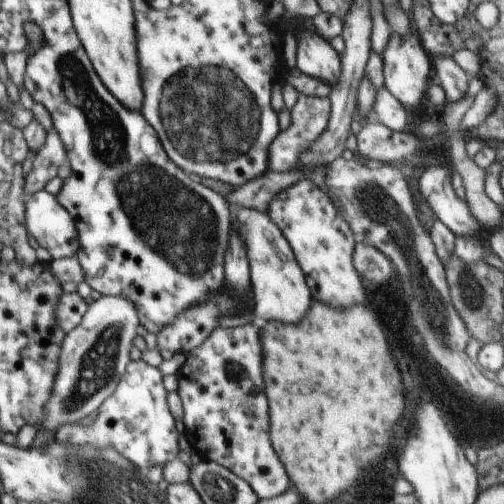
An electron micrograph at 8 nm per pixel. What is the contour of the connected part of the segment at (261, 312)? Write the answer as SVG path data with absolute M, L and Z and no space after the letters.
M237 209L234 223L247 246L251 272L251 292L254 298L252 312L257 320L278 320L284 324L300 322L312 304L312 291L305 281L305 274L296 262L293 248L284 233L272 219L256 209Z

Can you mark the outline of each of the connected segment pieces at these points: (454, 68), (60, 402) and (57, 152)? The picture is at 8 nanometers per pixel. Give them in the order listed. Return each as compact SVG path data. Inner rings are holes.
M431 56L433 80L444 89L446 103L455 103L466 97L470 75L452 57Z
M102 295L98 300L89 300L86 312L80 324L73 328L62 341L59 354L59 367L55 376L55 383L51 397L44 408L45 418L38 429L58 430L58 428L76 422L94 412L108 398L118 386L122 375L127 371L127 364L131 361L130 350L135 344L133 340L138 336L136 330L140 326L139 312L134 301L123 296Z
M54 126L47 132L45 143L40 147L34 160L32 171L25 178L24 190L28 197L44 190L52 178L56 178L58 168L68 164L69 160L62 139Z

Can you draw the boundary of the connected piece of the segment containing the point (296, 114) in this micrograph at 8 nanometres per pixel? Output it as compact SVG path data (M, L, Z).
M299 93L298 100L290 110L286 128L278 133L269 148L269 166L267 170L286 172L299 167L300 156L325 132L331 113L331 100L328 97L308 97Z

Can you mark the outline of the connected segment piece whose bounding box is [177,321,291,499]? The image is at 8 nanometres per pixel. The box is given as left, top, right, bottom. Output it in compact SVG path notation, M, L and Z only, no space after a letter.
M256 321L237 327L218 327L198 348L186 354L186 362L177 374L177 393L182 400L185 436L191 448L206 460L216 461L242 477L260 499L269 499L288 490L291 482L269 437L269 402L262 374L261 328L256 326Z

